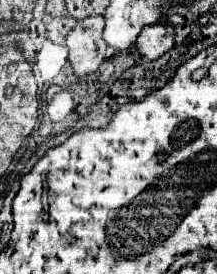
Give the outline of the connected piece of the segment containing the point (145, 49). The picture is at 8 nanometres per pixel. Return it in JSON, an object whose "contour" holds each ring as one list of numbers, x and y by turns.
{"contour":[[168,23,148,25,136,41,136,49,142,61,154,61,162,57,166,51,172,49,172,45,174,45,174,27]]}

